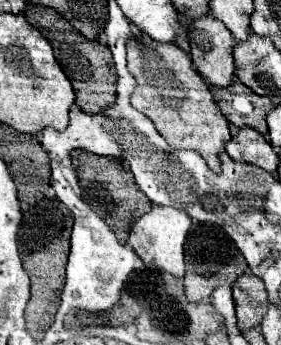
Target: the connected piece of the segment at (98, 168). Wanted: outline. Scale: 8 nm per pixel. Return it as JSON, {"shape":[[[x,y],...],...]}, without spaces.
{"shape":[[[74,151],[72,153],[72,163],[74,163],[74,169],[76,169],[78,179],[80,179],[84,201],[92,209],[98,209],[102,215],[112,215],[110,219],[104,219],[104,221],[116,233],[118,241],[122,245],[126,245],[130,227],[136,221],[132,215],[144,215],[148,211],[148,207],[152,207],[148,197],[136,187],[134,175],[130,173],[130,167],[122,159],[98,157],[98,155],[92,155],[92,153],[86,153],[86,151]]]}

